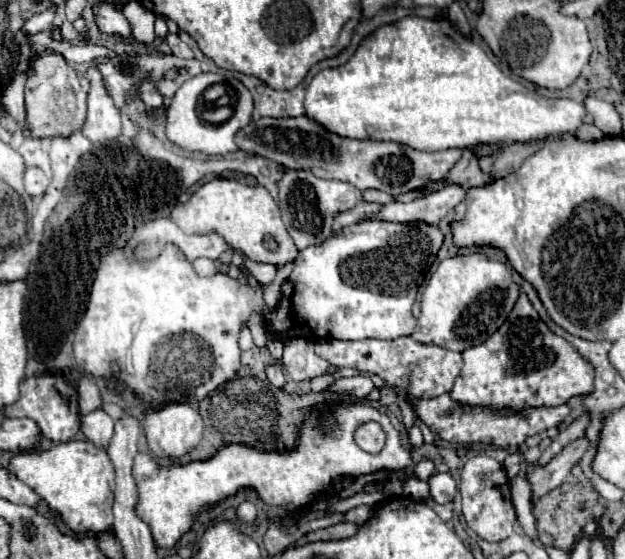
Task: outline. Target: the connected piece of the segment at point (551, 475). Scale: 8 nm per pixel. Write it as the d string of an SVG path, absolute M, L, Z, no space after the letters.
M580 437L572 443L568 443L548 465L544 465L544 467L528 465L526 475L532 483L534 497L542 497L548 491L552 491L554 487L562 485L562 481L570 475L572 467L580 463L580 459L588 451L588 447L590 447L590 441L586 437Z

